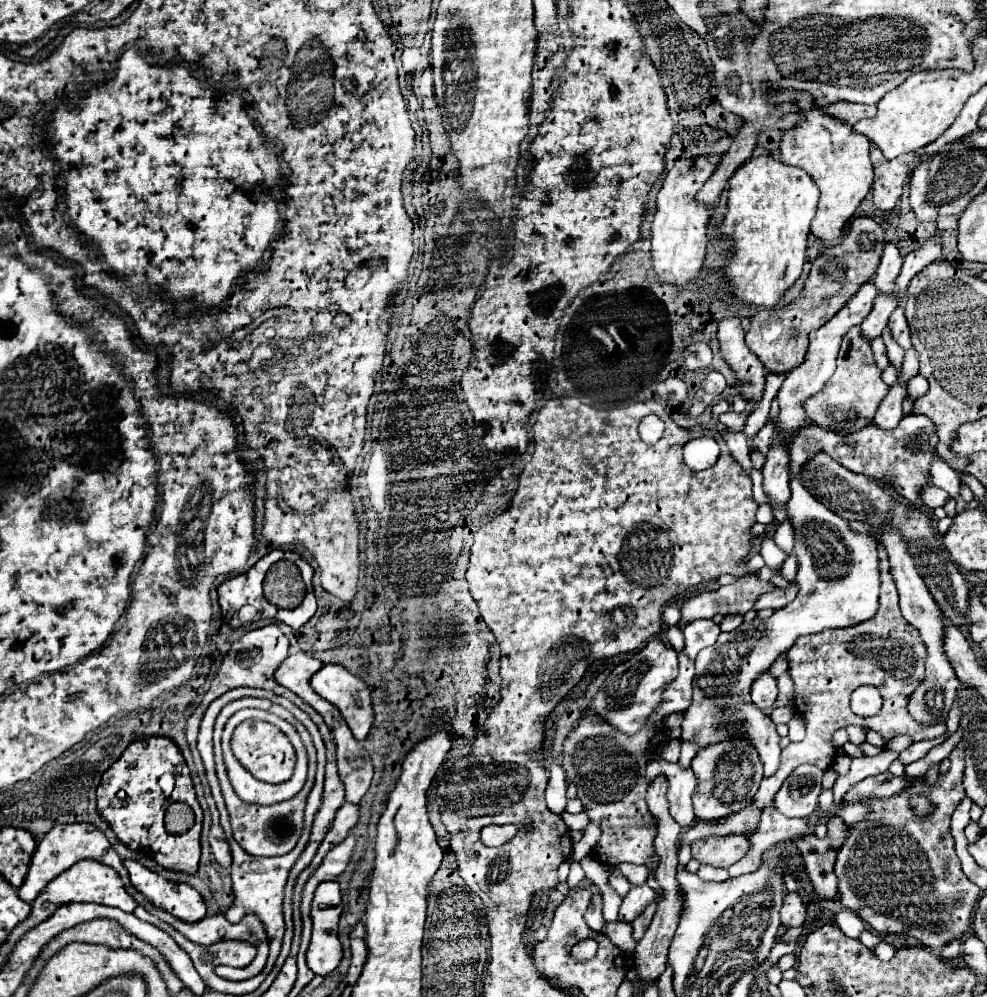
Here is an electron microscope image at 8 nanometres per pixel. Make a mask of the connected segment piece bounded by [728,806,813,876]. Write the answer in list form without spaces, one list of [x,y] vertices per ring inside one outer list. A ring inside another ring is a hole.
[[[773,806],[763,808],[763,818],[759,822],[759,828],[749,836],[749,850],[741,858],[741,862],[729,866],[729,876],[741,876],[757,870],[761,865],[761,856],[765,848],[771,848],[779,842],[795,840],[797,836],[807,836],[811,832],[813,828],[809,826],[809,822],[801,818],[785,818],[783,814],[777,814]]]

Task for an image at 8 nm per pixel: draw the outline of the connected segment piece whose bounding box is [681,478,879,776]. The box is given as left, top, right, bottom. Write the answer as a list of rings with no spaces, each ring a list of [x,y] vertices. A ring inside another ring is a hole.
[[[791,478],[789,486],[791,500],[787,502],[787,520],[795,532],[797,598],[785,608],[775,610],[765,622],[755,618],[753,622],[743,622],[733,632],[721,632],[713,646],[697,654],[693,700],[681,724],[681,742],[691,742],[699,750],[725,740],[747,740],[757,750],[765,766],[765,776],[775,774],[779,768],[781,736],[775,730],[775,722],[753,706],[751,684],[765,674],[775,658],[785,654],[799,636],[815,634],[825,628],[855,626],[873,618],[879,608],[877,538],[851,530],[847,520],[841,520],[835,512],[817,502],[797,478]]]

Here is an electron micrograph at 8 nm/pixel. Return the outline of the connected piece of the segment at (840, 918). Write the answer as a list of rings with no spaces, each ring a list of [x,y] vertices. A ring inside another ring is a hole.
[[[841,910],[841,912],[835,916],[835,922],[837,922],[837,926],[839,926],[847,936],[851,936],[851,938],[859,938],[859,934],[865,930],[863,920],[861,920],[855,912],[851,912],[851,910]]]

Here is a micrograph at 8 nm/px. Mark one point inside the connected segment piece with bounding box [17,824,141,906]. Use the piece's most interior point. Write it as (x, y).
(64, 846)

